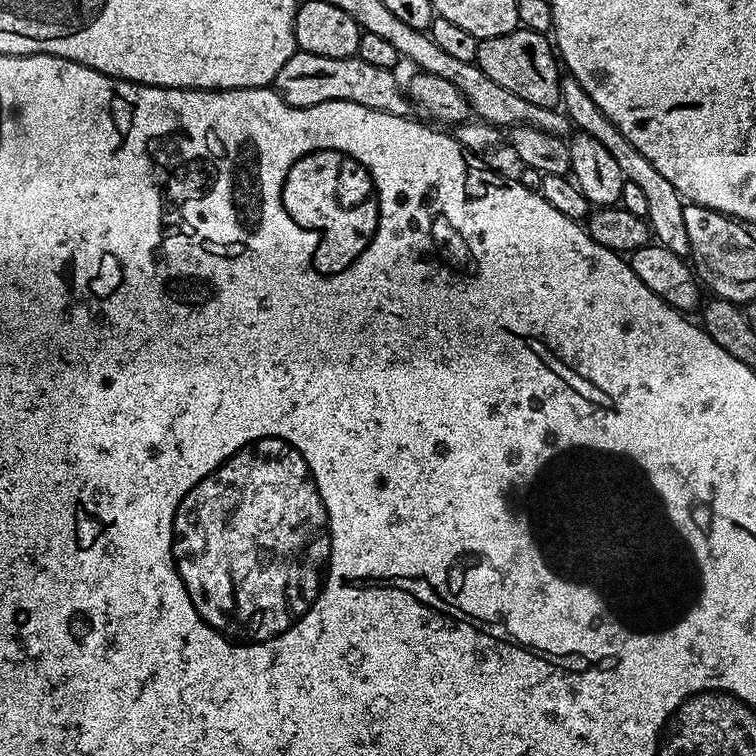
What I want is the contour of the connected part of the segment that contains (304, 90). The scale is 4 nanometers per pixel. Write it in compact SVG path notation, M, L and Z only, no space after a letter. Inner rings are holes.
M297 50L279 70L274 86L283 100L295 108L309 108L324 101L348 101L367 109L408 116L412 110L411 101L394 75L391 69L373 66L357 56L350 59L324 58Z

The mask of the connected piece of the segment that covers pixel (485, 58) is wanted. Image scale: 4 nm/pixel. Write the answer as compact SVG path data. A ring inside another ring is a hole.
M519 27L510 34L486 38L480 41L474 62L486 78L498 82L498 86L506 86L506 90L518 94L518 98L526 98L526 102L534 102L534 106L555 108L560 104L562 64L554 51L553 41L543 32Z

